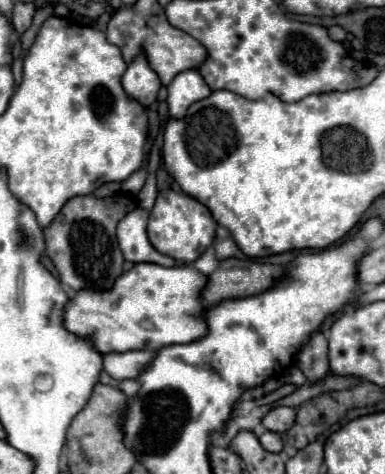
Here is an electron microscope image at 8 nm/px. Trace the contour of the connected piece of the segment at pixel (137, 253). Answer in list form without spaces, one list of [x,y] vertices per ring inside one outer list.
[[[134,209],[130,211],[120,223],[118,223],[118,245],[124,253],[126,261],[132,263],[158,263],[164,267],[174,267],[176,261],[172,257],[166,257],[164,253],[158,253],[146,235],[146,221],[148,211],[146,209]]]

